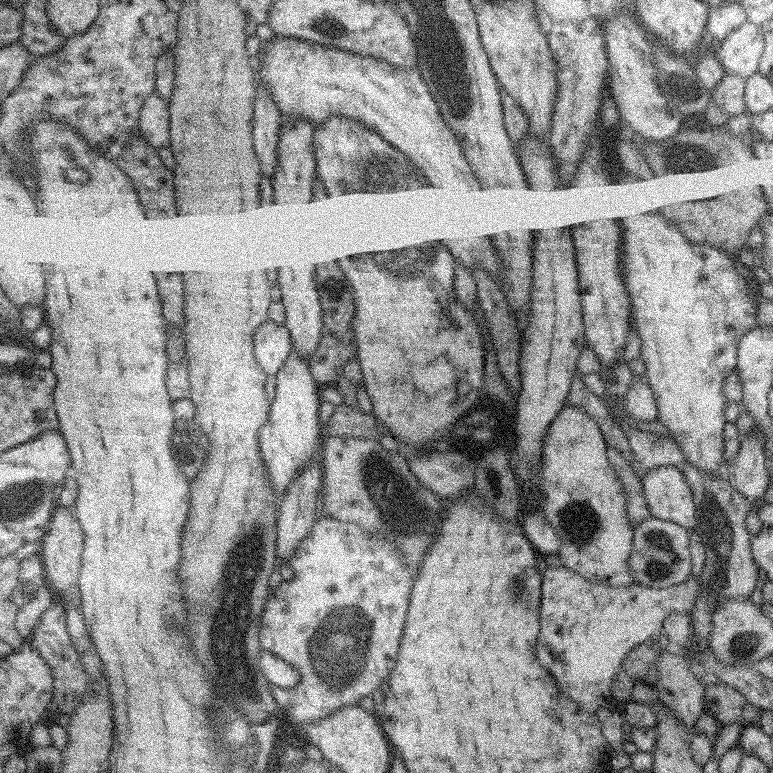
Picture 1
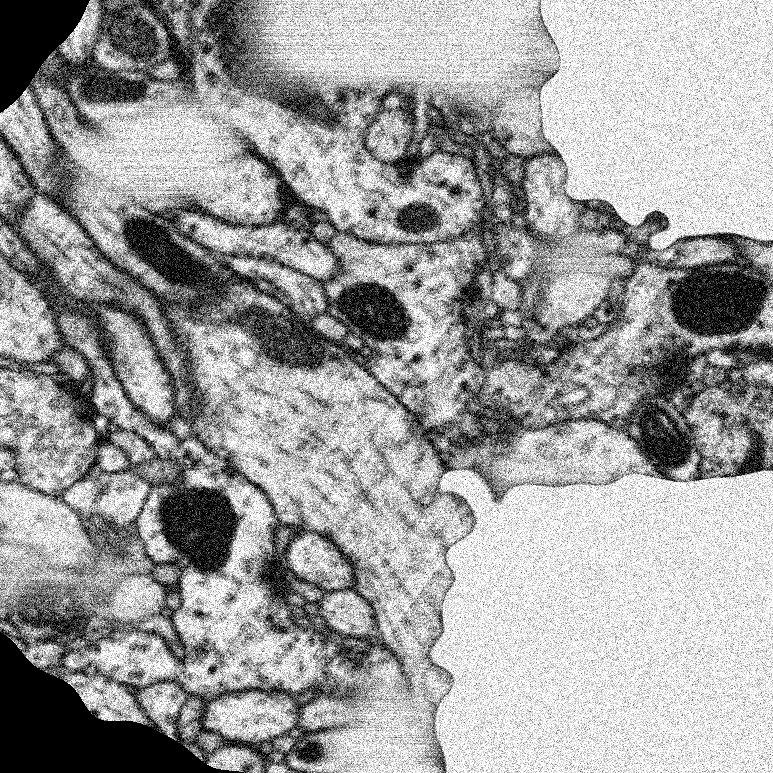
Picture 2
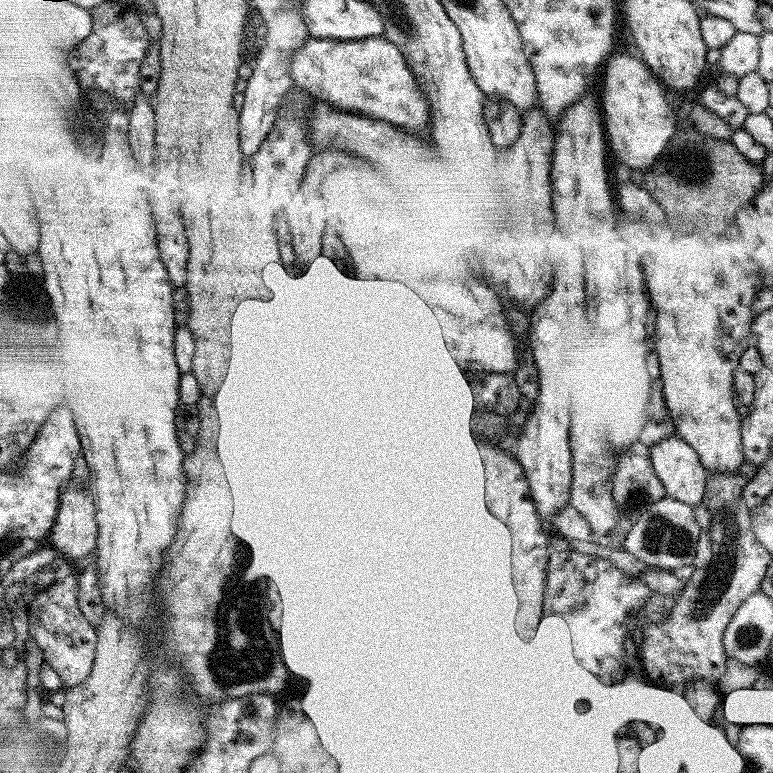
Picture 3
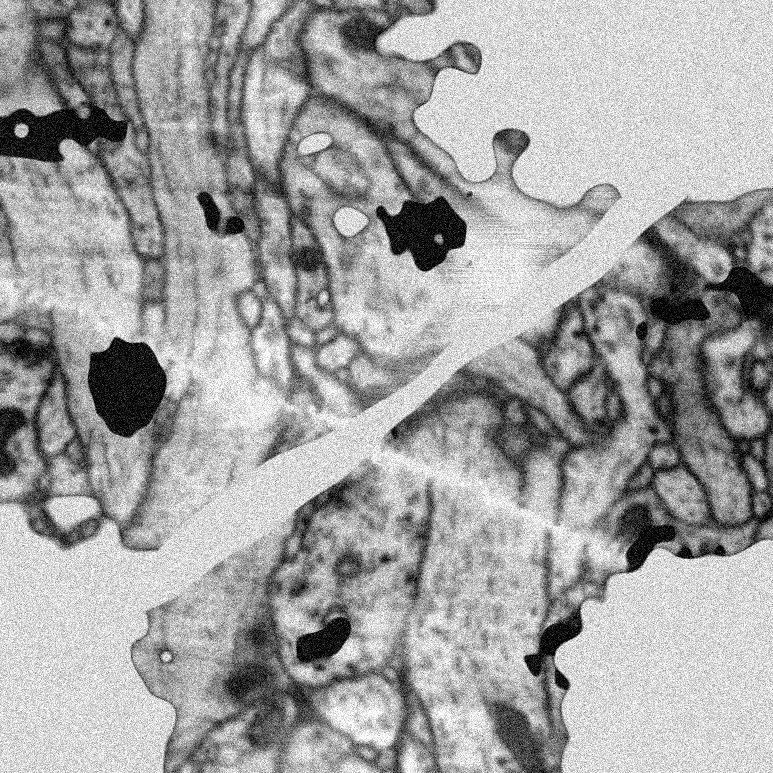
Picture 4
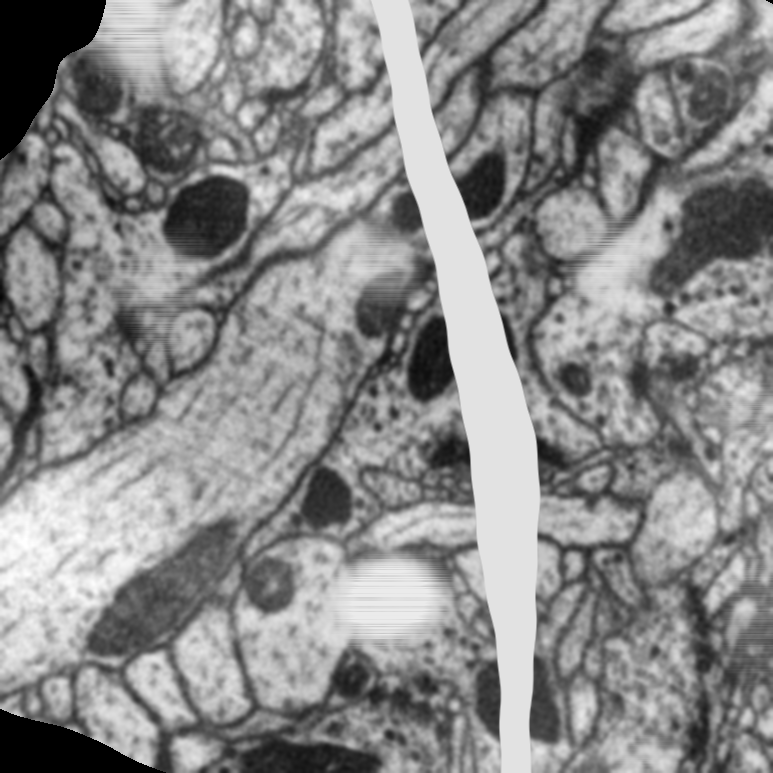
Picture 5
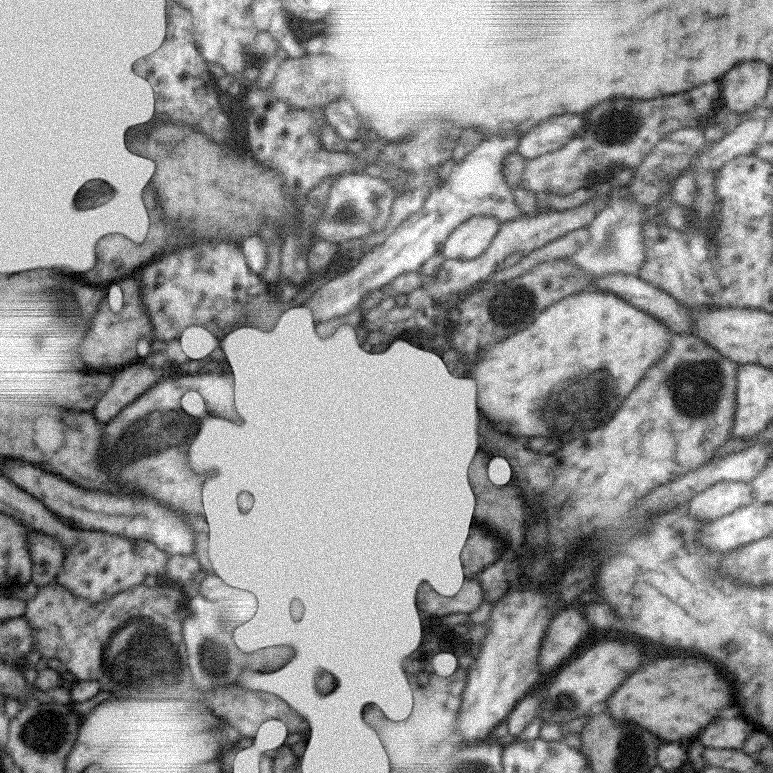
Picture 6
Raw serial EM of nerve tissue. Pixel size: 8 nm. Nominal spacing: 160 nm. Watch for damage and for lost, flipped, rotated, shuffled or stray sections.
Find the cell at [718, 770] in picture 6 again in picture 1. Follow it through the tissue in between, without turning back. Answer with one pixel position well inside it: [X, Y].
[760, 96]

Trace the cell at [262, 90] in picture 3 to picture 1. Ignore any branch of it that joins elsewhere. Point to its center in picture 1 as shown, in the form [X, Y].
[269, 121]

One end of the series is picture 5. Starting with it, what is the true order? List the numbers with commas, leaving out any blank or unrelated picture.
5, 2, 6, 4, 3, 1

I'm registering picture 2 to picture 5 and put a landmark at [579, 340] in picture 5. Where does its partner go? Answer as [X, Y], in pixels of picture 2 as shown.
[368, 215]

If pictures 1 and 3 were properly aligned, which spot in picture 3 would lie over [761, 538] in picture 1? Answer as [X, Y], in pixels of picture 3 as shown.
[771, 513]

